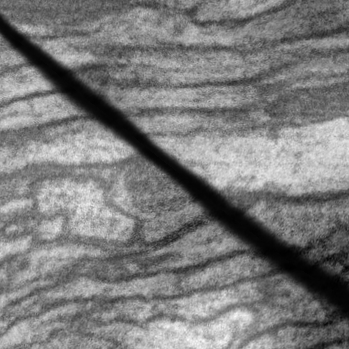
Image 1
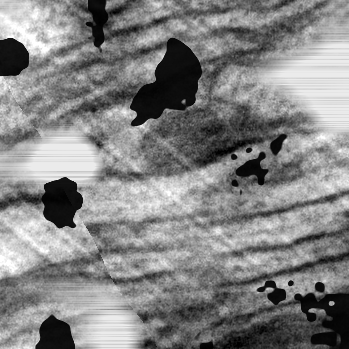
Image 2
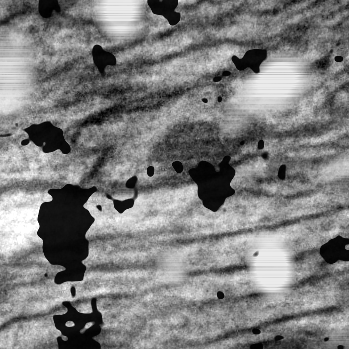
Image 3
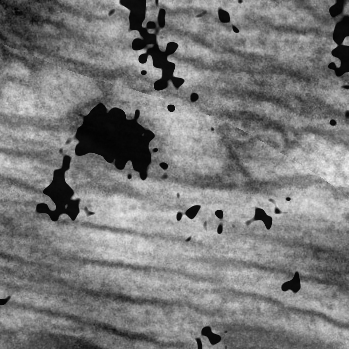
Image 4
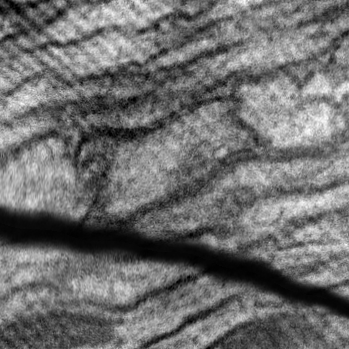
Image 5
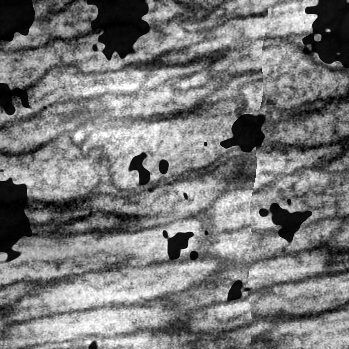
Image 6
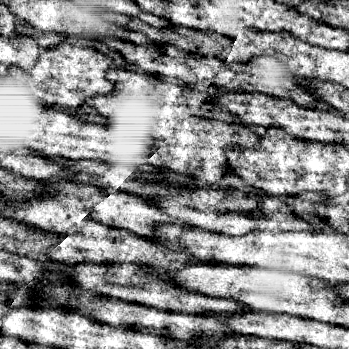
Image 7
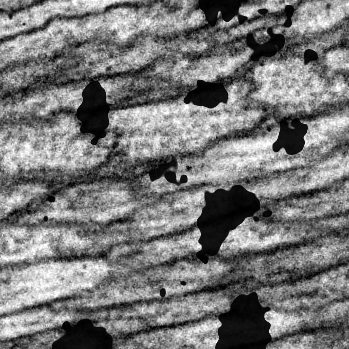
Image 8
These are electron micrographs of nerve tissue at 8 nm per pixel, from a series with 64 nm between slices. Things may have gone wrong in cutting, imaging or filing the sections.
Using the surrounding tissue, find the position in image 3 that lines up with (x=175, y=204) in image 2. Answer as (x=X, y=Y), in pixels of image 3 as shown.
(x=181, y=217)

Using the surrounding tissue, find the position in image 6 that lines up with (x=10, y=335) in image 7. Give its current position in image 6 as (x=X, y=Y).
(x=330, y=307)

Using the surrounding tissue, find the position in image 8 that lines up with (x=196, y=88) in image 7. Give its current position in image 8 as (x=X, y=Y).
(x=160, y=100)

